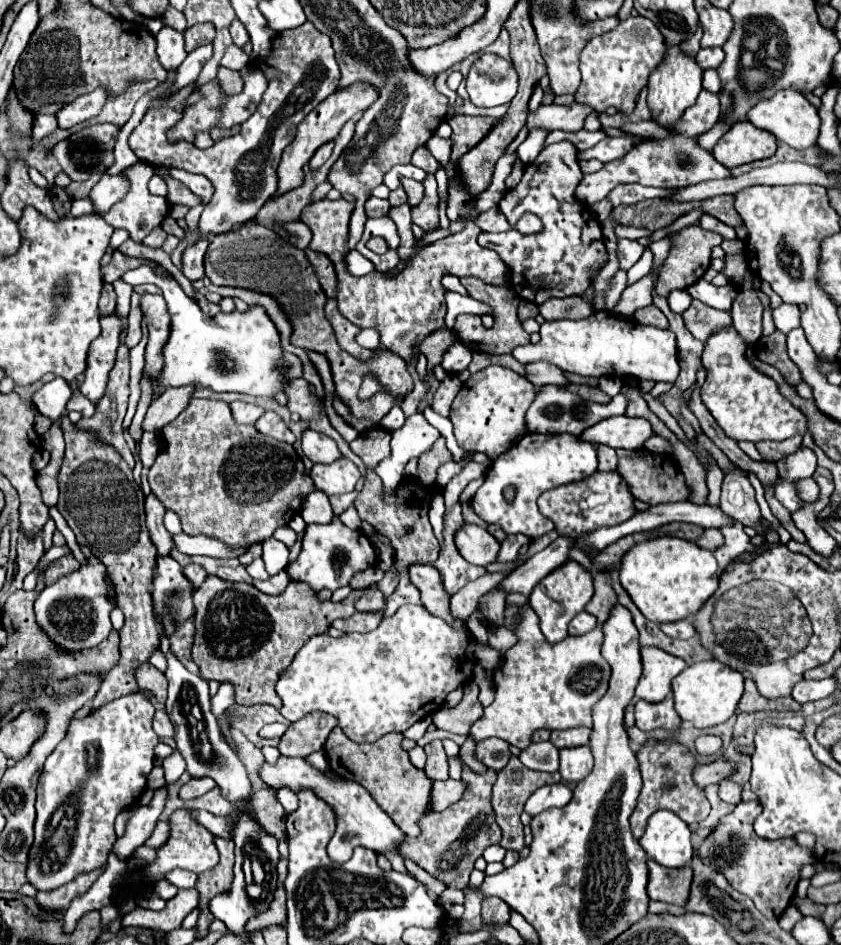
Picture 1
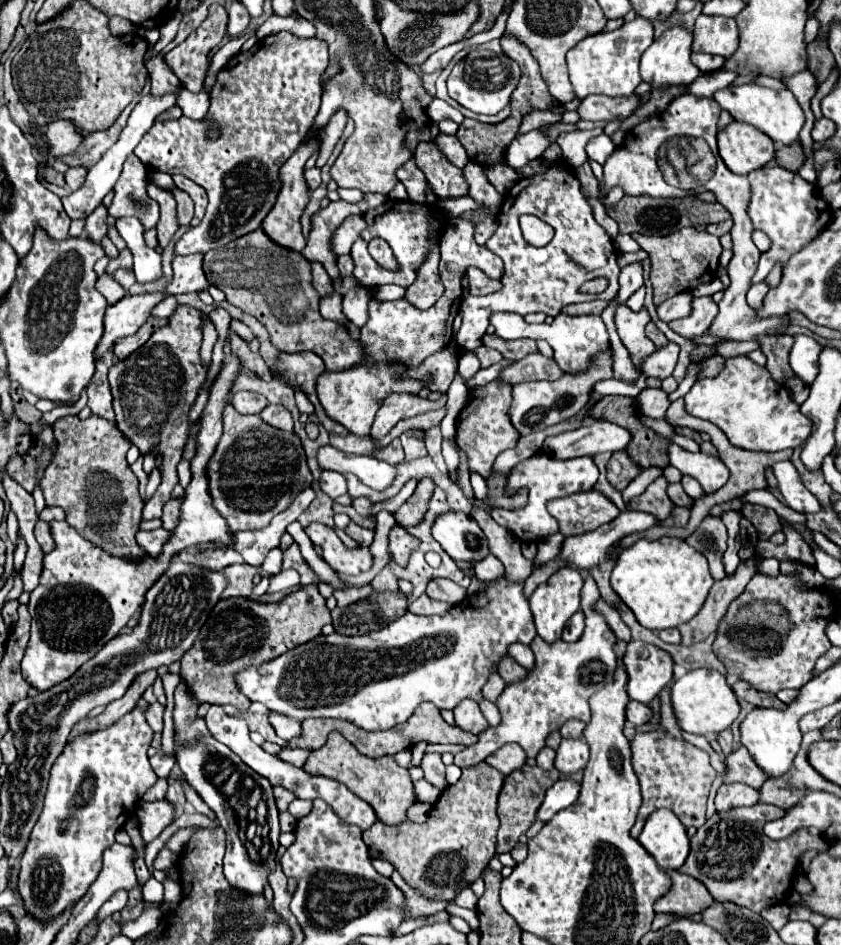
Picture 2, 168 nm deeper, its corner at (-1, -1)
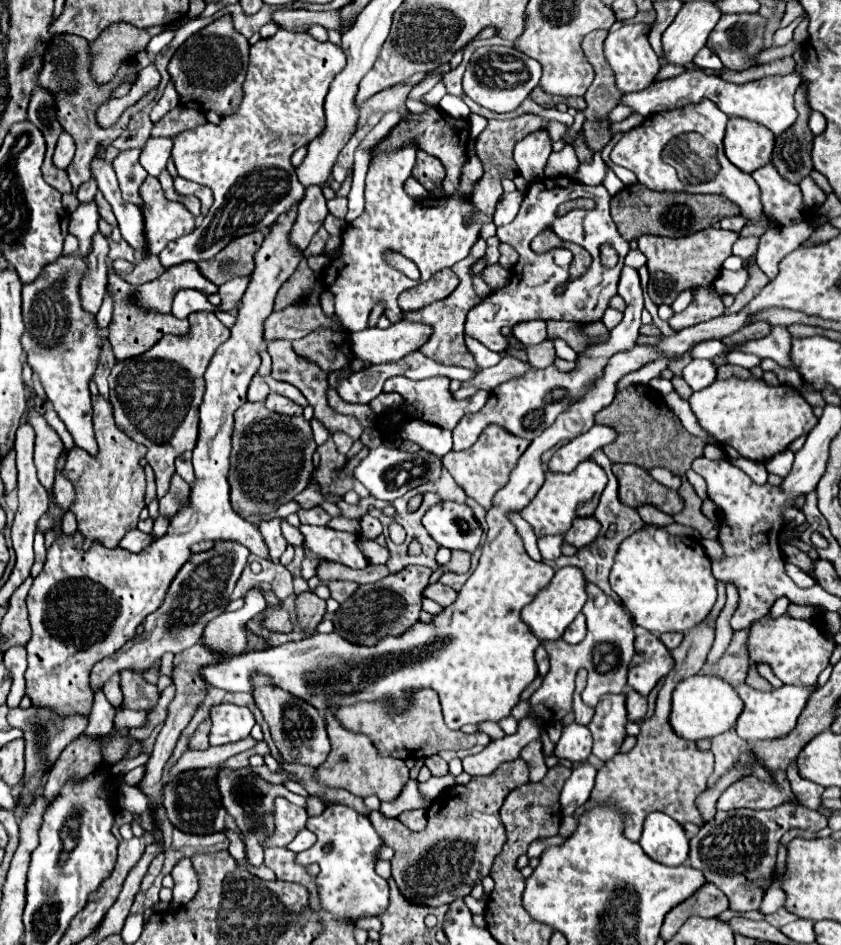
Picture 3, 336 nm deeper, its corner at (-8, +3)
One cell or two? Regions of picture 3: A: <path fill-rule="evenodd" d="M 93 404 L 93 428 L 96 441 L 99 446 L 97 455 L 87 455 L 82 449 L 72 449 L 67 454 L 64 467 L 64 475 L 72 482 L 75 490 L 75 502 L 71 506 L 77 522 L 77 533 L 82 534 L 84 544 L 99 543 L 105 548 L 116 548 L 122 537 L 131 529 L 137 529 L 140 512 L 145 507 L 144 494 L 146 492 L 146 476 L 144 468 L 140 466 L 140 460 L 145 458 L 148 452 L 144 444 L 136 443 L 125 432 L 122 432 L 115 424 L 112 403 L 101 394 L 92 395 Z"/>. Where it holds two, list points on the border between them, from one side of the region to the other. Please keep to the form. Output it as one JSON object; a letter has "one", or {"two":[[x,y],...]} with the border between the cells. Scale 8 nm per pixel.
{"A":"one"}

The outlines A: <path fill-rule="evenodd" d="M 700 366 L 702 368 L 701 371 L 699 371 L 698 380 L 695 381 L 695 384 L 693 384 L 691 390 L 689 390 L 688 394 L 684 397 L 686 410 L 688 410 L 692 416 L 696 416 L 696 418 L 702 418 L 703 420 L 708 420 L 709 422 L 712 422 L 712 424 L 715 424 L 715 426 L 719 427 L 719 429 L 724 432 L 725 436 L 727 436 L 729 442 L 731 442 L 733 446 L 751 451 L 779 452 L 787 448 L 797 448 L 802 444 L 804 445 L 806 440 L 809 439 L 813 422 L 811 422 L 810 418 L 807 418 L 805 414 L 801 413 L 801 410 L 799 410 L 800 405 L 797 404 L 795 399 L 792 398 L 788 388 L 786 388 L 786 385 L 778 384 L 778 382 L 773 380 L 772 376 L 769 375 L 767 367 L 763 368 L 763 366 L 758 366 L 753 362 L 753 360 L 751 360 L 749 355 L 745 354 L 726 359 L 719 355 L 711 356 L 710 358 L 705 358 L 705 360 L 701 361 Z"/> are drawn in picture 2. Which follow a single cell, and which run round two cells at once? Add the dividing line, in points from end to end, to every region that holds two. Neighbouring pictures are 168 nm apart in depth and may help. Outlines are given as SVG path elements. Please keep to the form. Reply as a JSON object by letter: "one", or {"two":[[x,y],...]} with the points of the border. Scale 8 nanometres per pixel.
{"A":{"two":[[724,359],[723,366],[716,374],[698,379]]}}

